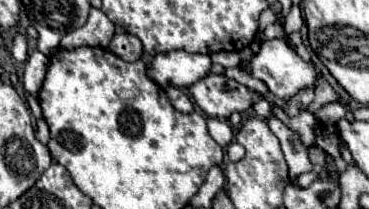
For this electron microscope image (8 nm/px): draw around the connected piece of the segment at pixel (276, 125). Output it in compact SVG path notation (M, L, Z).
M269 118L267 120L269 124L269 130L279 138L281 142L281 150L285 154L285 160L287 160L287 166L289 166L289 178L291 182L303 174L303 172L311 172L313 170L313 164L311 164L311 158L309 158L309 150L307 146L299 140L297 132L291 130L285 122L281 122L279 118Z

